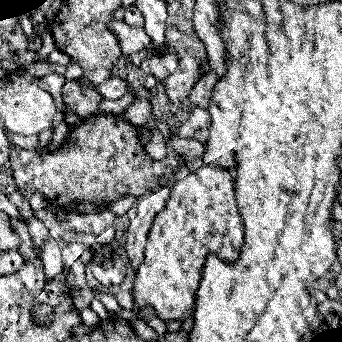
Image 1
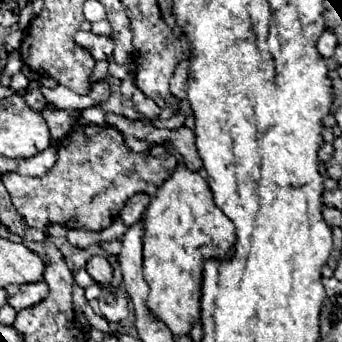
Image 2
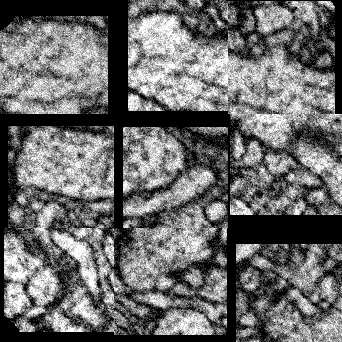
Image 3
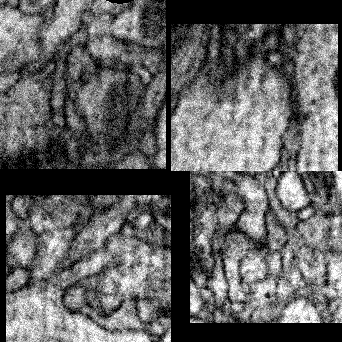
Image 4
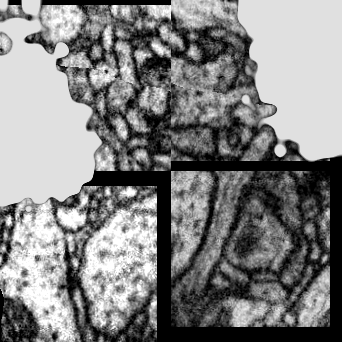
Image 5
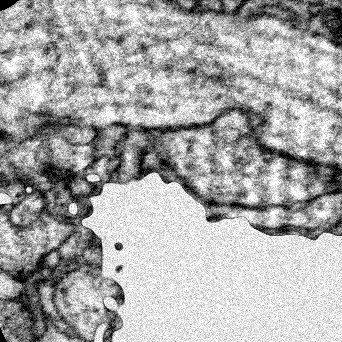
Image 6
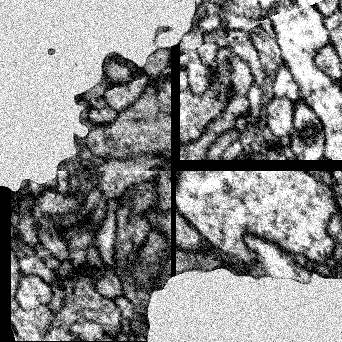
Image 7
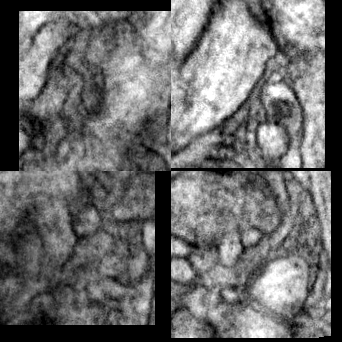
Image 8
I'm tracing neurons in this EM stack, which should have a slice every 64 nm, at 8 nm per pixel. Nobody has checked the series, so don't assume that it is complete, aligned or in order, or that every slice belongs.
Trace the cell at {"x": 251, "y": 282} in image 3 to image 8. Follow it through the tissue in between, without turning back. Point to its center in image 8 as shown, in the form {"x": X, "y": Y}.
{"x": 180, "y": 269}

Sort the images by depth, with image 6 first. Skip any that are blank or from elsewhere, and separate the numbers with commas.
6, 2, 1, 3, 8, 7, 5, 4

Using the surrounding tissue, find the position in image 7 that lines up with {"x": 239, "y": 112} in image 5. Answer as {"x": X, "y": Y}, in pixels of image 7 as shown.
{"x": 122, "y": 168}

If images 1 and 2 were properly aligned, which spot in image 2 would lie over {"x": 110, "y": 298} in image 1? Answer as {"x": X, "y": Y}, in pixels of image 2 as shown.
{"x": 119, "y": 332}

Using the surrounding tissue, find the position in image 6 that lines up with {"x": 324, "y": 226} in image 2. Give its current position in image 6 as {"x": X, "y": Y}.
{"x": 255, "y": 21}

